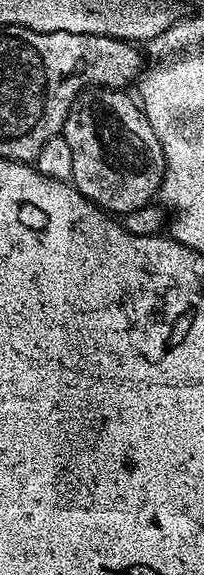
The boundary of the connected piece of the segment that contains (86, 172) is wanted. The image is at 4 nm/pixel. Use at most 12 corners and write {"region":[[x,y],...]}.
{"region":[[82,91],[71,182],[124,217],[154,202],[159,137],[134,96]]}

